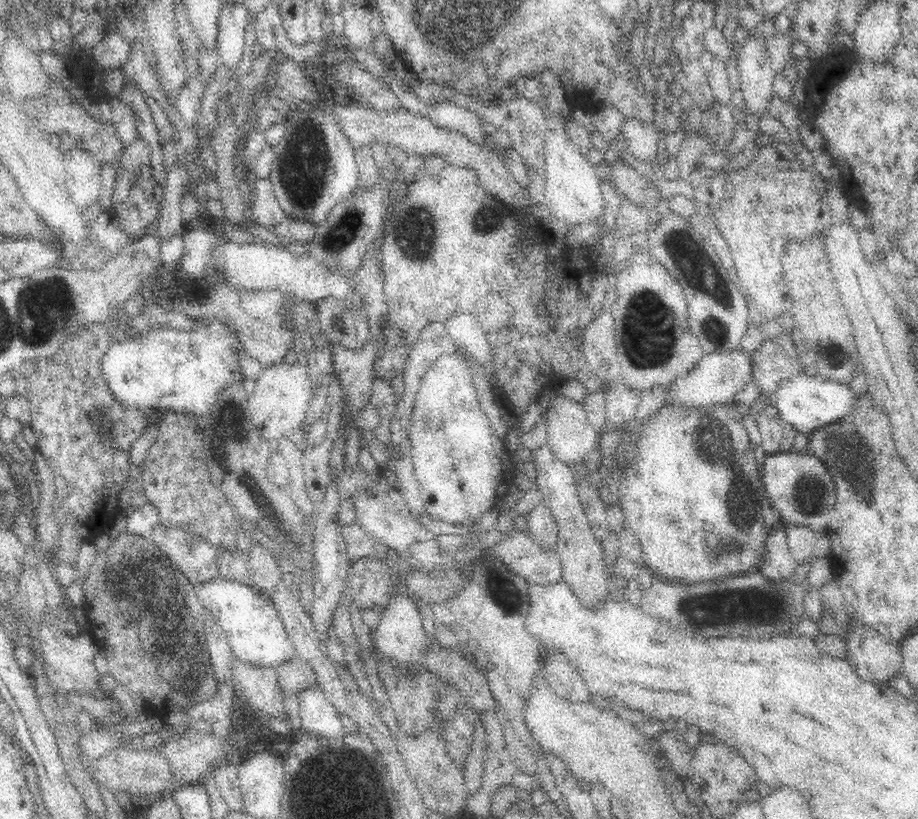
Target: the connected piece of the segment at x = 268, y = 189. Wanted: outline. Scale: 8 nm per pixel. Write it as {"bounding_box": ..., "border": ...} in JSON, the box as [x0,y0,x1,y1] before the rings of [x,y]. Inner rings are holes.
{"bounding_box":[251,179,287,230],"border":[[[251,179],[256,186],[251,212],[256,218],[255,224],[268,226],[268,230],[278,226],[287,216],[282,209],[272,182],[269,179]]]}

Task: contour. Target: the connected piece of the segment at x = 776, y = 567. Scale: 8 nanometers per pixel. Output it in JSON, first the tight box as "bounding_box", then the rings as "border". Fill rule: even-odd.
{"bounding_box":[755,520,798,579],"border":[[[772,520],[769,535],[765,544],[765,555],[755,571],[772,579],[783,579],[793,574],[798,562],[788,547],[787,524]]]}

